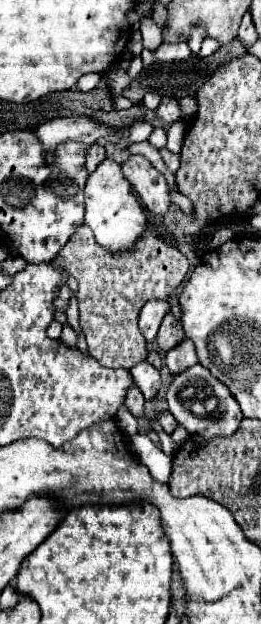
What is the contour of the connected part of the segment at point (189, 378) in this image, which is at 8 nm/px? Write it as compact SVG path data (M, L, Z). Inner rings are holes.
M195 364L173 376L167 388L167 404L169 404L169 412L189 434L197 434L203 438L231 436L237 430L239 422L243 420L243 412L235 396L227 390L227 386L221 380L217 380L201 364Z

